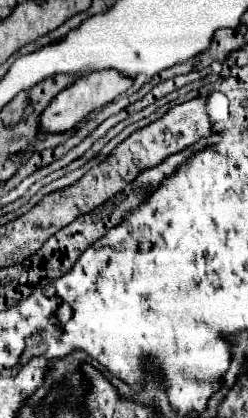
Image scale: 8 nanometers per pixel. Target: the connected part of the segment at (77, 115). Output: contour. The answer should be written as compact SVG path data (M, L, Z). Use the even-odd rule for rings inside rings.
M102 70L102 72L92 72L88 76L80 76L74 84L64 88L52 102L50 106L40 114L40 130L50 132L50 134L62 134L72 130L78 122L82 122L92 110L102 108L110 104L114 98L118 98L118 92L124 94L132 86L132 80L118 74L116 70Z

